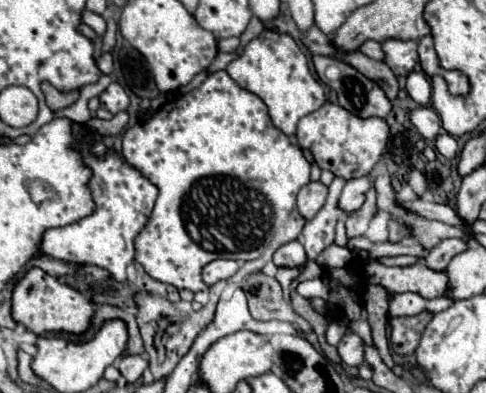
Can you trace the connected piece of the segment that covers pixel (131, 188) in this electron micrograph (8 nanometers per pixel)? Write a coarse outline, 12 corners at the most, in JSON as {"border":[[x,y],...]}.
{"border":[[82,150],[94,214],[46,230],[42,252],[126,282],[158,188]]}

